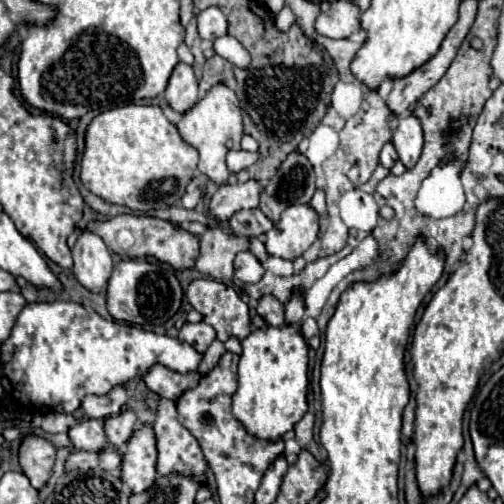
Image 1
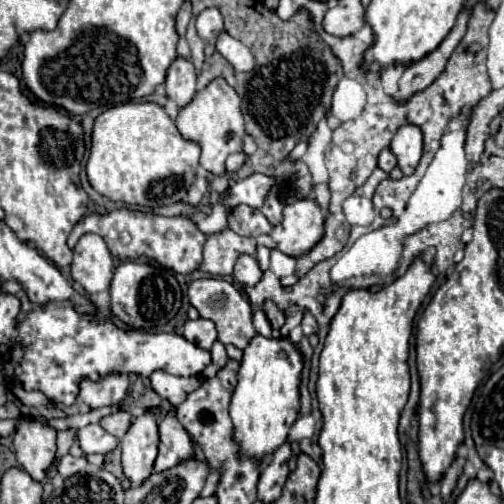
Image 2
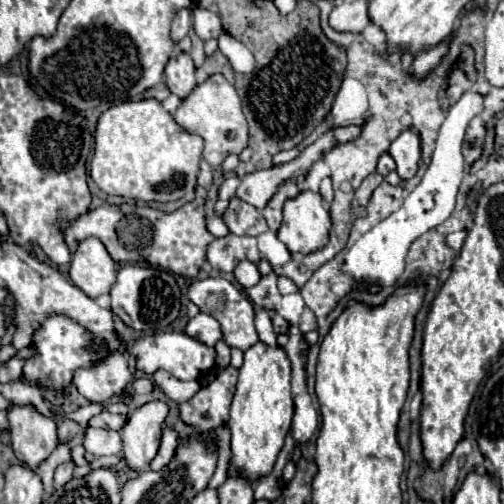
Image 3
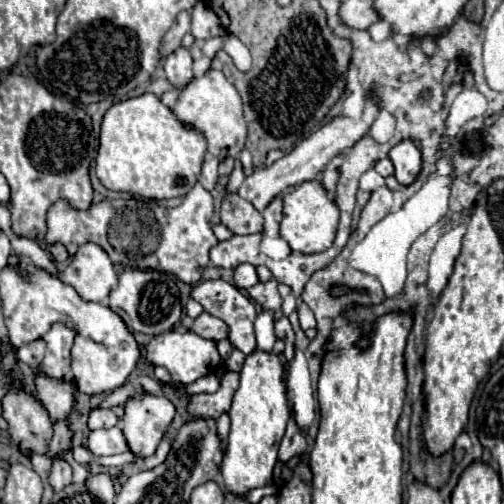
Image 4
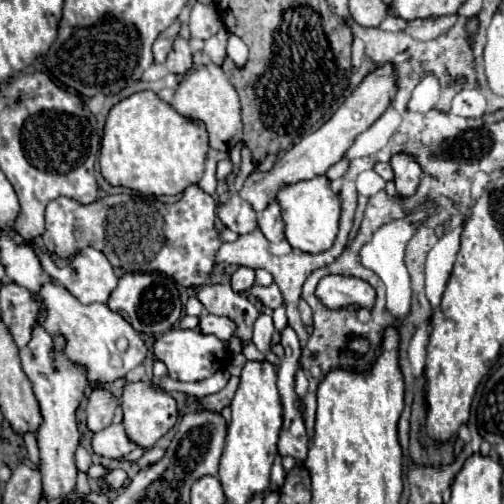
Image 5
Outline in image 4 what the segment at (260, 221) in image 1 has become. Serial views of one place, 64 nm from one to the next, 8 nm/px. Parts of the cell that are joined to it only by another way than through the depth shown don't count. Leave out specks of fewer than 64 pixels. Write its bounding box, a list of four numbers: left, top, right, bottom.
[220,194,262,234]

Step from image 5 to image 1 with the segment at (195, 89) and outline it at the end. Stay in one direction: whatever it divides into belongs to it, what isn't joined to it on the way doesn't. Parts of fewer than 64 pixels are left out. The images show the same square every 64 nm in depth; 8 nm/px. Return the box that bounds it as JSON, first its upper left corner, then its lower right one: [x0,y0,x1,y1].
[176,84,242,184]

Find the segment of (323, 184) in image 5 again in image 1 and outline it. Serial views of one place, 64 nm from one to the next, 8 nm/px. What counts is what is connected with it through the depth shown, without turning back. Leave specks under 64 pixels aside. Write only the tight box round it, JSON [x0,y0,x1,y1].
[266,204,320,260]

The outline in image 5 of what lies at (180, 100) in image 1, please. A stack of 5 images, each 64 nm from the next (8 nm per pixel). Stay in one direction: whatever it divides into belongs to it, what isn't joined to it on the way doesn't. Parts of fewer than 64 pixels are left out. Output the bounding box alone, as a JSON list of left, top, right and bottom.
[166,36,192,72]

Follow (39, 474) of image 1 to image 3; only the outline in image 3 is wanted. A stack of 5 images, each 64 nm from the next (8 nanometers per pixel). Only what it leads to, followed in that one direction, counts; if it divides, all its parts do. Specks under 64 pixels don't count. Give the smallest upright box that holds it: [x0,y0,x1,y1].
[8,404,58,470]

